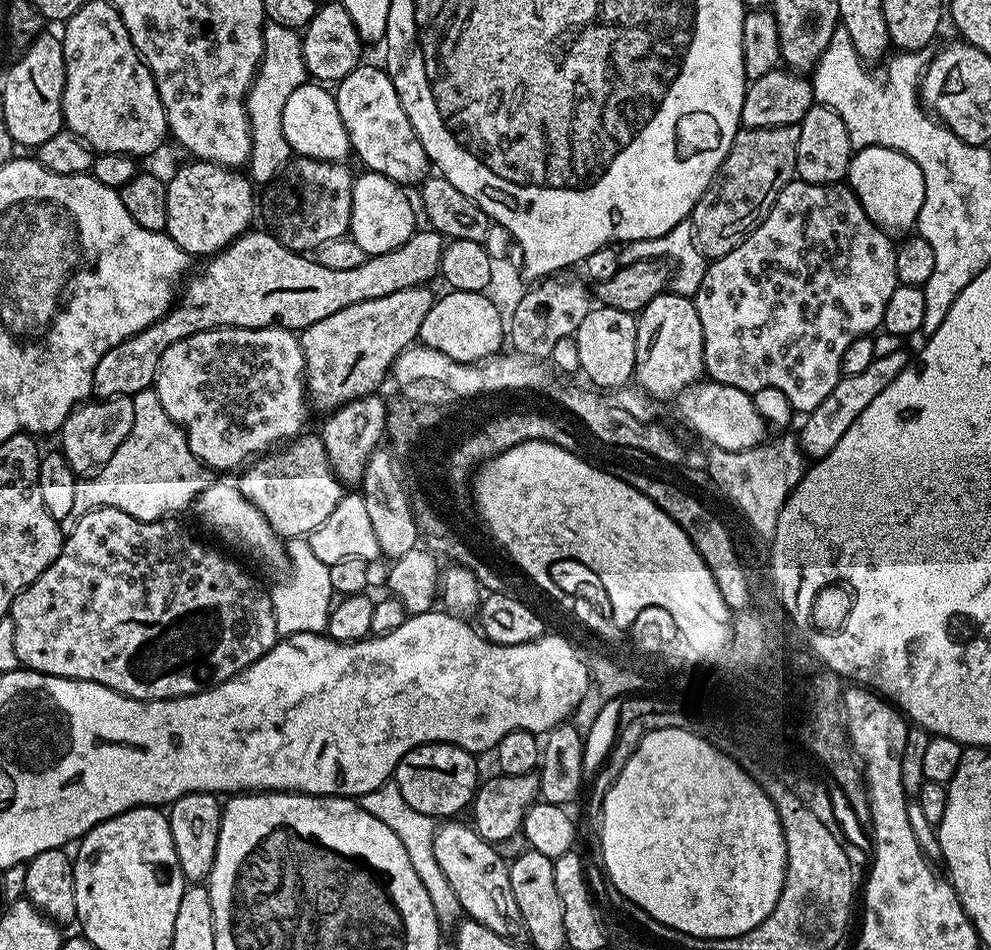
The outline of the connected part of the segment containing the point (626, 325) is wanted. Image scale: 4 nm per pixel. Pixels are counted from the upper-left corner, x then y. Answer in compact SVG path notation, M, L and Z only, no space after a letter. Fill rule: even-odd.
M593 306L582 318L576 331L580 372L587 383L596 390L619 390L633 379L635 374L635 350L637 349L637 317L630 312Z

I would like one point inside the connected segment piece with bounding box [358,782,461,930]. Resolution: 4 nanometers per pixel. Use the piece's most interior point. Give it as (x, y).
(417, 831)

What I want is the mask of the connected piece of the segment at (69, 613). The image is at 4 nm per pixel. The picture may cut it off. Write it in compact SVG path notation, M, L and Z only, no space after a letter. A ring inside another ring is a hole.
M95 508L79 517L76 524L64 537L64 545L54 558L54 562L28 588L21 590L12 603L10 619L14 626L14 650L17 661L25 669L41 672L47 676L61 676L71 680L98 682L110 690L122 693L135 700L172 700L176 696L189 696L202 692L216 684L234 678L239 672L245 672L262 654L266 654L278 639L272 597L246 569L235 564L228 556L223 556L216 548L195 540L182 525L179 519L165 518L154 522L142 522L130 518L117 508Z

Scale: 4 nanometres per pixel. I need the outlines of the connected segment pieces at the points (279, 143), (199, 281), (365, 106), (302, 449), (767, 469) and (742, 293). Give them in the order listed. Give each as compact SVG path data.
M265 23L264 53L247 99L248 121L252 131L250 176L260 186L271 184L294 156L291 146L286 142L286 134L282 134L282 106L286 106L286 98L290 98L290 94L294 94L294 90L298 90L298 86L309 79L308 67L302 54L303 45L301 33L297 29Z
M417 230L406 242L402 242L402 246L386 254L367 257L362 266L354 266L354 270L330 270L311 255L301 254L282 246L282 242L278 242L278 238L271 232L256 231L245 232L233 244L215 253L205 263L209 264L196 277L193 275L187 281L188 289L186 284L162 319L154 322L146 330L126 338L118 346L106 350L106 354L102 354L102 362L94 366L92 379L92 396L97 401L107 402L118 396L133 397L136 393L153 387L156 371L166 346L174 346L174 342L190 338L190 334L198 334L211 328L231 327L303 330L314 326L314 322L322 322L322 318L330 318L330 314L338 314L338 310L346 310L346 306L354 306L358 302L370 302L374 298L386 298L386 294L398 294L398 290L427 285L432 282L428 280L435 281L440 275L442 250L446 243L445 237L439 232Z
M361 63L359 68L339 80L334 95L338 102L339 123L344 124L344 132L367 171L382 174L401 186L419 185L429 175L430 161L426 150L414 126L410 126L398 90L394 90L394 82L383 67Z
M301 434L295 440L251 461L239 473L236 489L266 518L281 538L311 537L345 499L345 485L330 466L323 435Z
M788 434L777 435L780 436L777 440L769 439L767 442L758 444L754 448L738 450L737 452L712 448L709 451L708 464L706 463L707 479L711 483L716 483L740 507L740 512L748 519L749 526L764 539L764 542L771 541L778 526L778 514L786 502L788 493L798 486L798 482L803 478L806 471L806 457L804 451L800 449L799 439L795 435L784 435Z
M793 178L778 194L774 206L764 215L763 220L744 237L730 254L711 261L707 265L702 286L696 291L694 301L698 318L702 322L702 338L704 339L704 371L709 381L738 386L743 392L757 392L763 388L782 390L790 402L793 410L800 414L807 414L834 390L840 381L840 367L842 354L846 354L846 346L863 336L872 336L884 323L886 302L890 302L890 294L894 294L898 281L896 278L896 249L894 240L877 226L874 221L862 210L858 198L851 188L843 183L838 184L811 184L799 178Z

